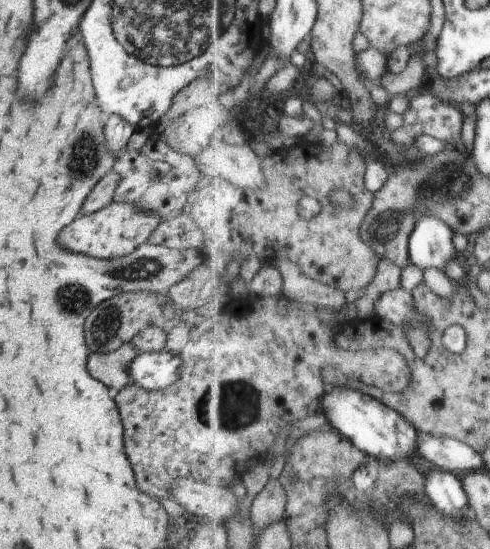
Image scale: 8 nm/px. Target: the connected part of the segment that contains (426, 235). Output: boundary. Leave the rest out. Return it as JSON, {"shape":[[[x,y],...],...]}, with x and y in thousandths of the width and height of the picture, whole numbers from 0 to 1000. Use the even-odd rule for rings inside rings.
{"shape":[[[865,393],[837,435],[837,470],[863,494],[892,488],[912,494],[920,475],[937,464],[924,428],[929,421],[902,399]]]}

